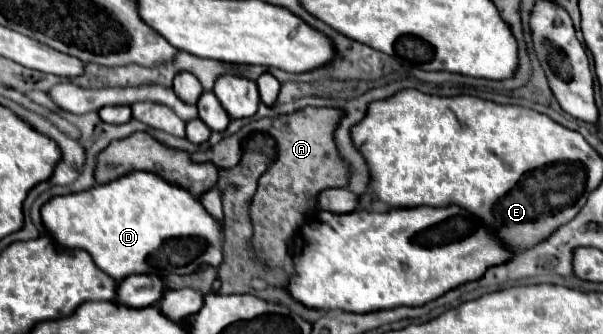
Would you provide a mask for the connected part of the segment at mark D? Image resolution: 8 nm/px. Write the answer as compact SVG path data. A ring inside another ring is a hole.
M132 172L114 182L92 186L86 192L54 196L42 206L40 214L46 234L58 248L86 250L92 256L94 264L118 282L132 274L192 274L200 264L210 264L214 268L222 264L222 232L218 222L202 208L200 200L194 198L190 192L172 186L150 172Z

